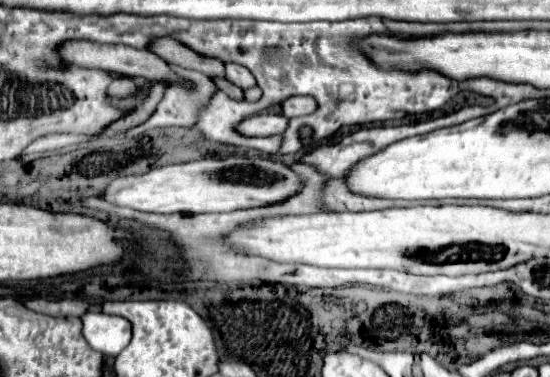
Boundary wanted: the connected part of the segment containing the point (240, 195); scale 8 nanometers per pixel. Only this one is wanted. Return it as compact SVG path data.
M261 157L197 159L155 167L141 175L113 179L99 195L111 205L145 213L221 213L283 201L301 189L299 177L283 163Z

